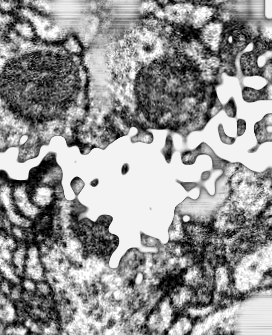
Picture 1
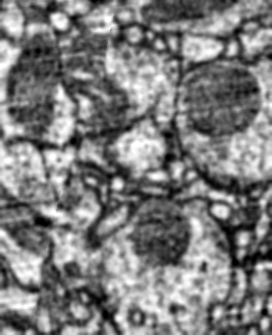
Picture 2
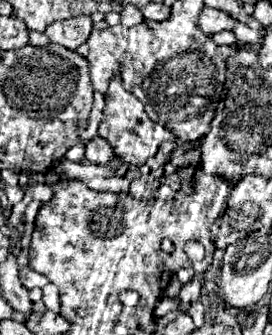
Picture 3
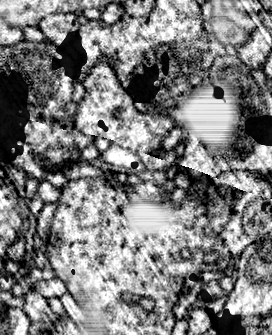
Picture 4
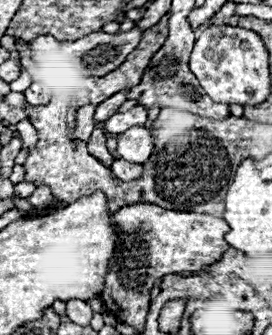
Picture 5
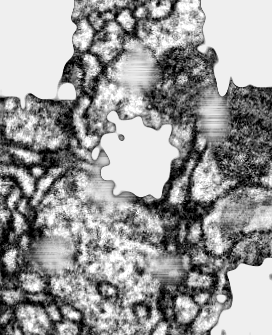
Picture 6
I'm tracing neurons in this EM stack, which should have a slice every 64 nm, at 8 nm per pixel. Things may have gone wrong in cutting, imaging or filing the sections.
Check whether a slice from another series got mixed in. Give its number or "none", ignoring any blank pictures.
5

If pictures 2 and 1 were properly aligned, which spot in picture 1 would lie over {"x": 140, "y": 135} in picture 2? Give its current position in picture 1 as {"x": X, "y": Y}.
{"x": 125, "y": 118}

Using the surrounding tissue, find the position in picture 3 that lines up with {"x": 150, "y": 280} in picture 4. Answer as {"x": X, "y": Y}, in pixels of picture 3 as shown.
{"x": 133, "y": 275}

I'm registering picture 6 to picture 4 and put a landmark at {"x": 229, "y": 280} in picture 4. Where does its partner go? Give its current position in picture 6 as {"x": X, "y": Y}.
{"x": 213, "y": 276}

